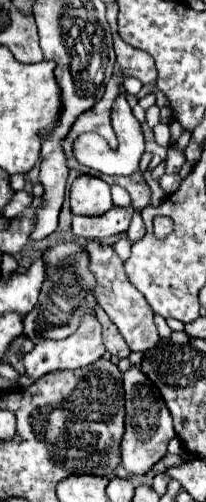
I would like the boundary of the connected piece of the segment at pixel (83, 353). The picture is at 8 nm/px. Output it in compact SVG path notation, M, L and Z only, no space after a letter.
M87 314L75 334L71 334L63 340L43 340L43 342L39 342L29 354L25 354L23 364L25 364L25 370L31 378L41 378L43 374L49 374L49 372L55 372L55 370L89 366L91 362L97 362L99 358L103 358L103 354L105 354L105 344L103 344L103 336L101 336L101 326L93 316Z

